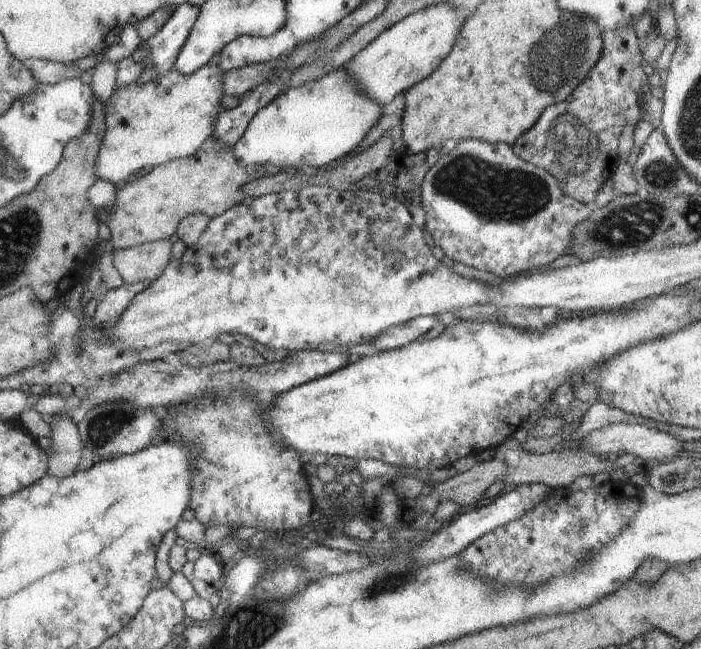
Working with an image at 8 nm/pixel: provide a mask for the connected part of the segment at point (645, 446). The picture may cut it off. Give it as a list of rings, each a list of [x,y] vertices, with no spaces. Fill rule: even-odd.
[[[628,422],[607,425],[594,430],[584,438],[584,446],[587,447],[585,450],[593,455],[617,454],[621,456],[623,453],[634,454],[634,457],[642,459],[644,463],[655,460],[662,463],[668,461],[668,458],[675,458],[679,452],[683,451],[683,441],[675,435],[667,431],[648,428],[644,424],[628,424]]]

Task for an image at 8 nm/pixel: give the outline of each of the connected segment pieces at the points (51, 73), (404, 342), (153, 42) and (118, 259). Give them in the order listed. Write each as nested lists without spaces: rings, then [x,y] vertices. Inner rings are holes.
[[[90,54],[86,59],[80,59],[74,64],[64,65],[45,59],[26,60],[23,64],[26,69],[33,75],[36,81],[42,83],[53,83],[69,77],[80,78],[83,70],[94,69],[99,62],[99,56]]]
[[[417,317],[408,323],[391,327],[382,332],[374,341],[371,341],[378,351],[390,351],[409,346],[417,342],[432,328],[431,320],[426,317]]]
[[[180,2],[160,31],[153,38],[141,42],[139,48],[148,51],[147,62],[156,69],[158,76],[173,70],[198,14],[199,6],[194,2]]]
[[[155,241],[142,246],[116,249],[113,264],[125,284],[158,279],[171,261],[171,243]]]

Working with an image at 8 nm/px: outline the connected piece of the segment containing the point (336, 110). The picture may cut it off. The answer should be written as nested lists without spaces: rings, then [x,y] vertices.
[[[343,66],[342,69],[327,73],[319,80],[280,94],[273,102],[258,110],[240,140],[233,146],[235,158],[242,165],[274,164],[279,166],[280,170],[298,168],[302,162],[308,162],[310,166],[318,166],[318,168],[328,167],[330,162],[348,153],[354,153],[382,114],[382,107],[372,103],[355,86],[355,83],[347,78]]]

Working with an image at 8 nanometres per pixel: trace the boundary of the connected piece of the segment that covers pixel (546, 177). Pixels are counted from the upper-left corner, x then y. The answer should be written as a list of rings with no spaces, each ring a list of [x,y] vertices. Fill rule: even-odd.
[[[460,140],[454,150],[450,150],[448,154],[442,154],[439,160],[430,168],[430,171],[425,174],[425,180],[419,191],[421,197],[420,203],[425,213],[425,227],[432,237],[432,240],[448,257],[448,261],[459,262],[470,268],[475,268],[479,271],[494,274],[496,277],[514,277],[520,275],[521,272],[530,271],[535,268],[546,267],[552,264],[560,256],[566,255],[571,247],[575,244],[573,231],[586,220],[593,216],[595,207],[583,204],[577,199],[572,198],[567,193],[564,193],[560,187],[559,181],[547,172],[544,168],[528,163],[522,160],[520,156],[514,153],[514,148],[510,144],[505,143],[490,143],[484,140]]]

